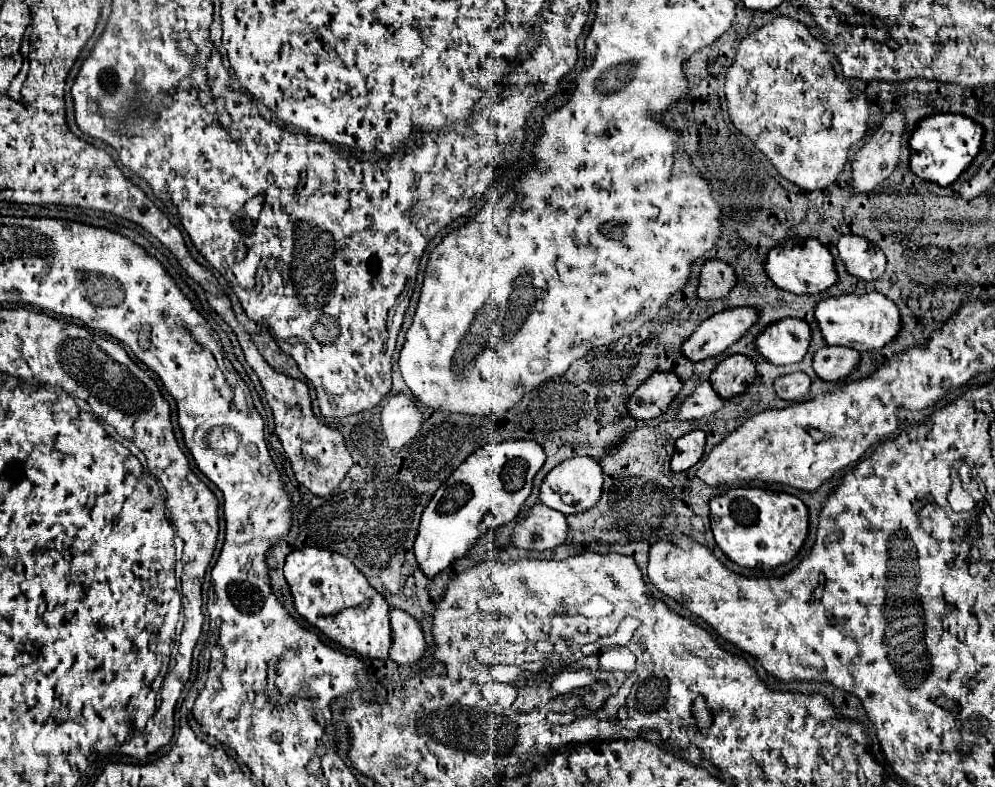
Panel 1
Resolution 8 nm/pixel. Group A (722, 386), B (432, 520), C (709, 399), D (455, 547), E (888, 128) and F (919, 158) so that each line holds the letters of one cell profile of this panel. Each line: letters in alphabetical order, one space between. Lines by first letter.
A
B D
C
E
F

